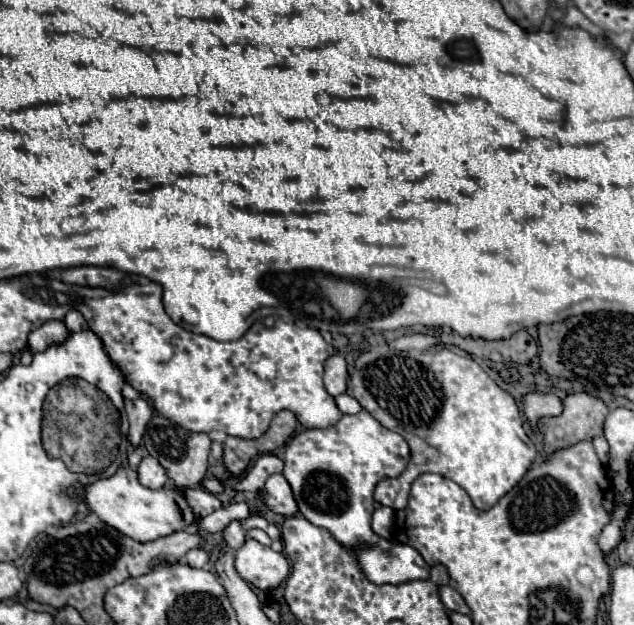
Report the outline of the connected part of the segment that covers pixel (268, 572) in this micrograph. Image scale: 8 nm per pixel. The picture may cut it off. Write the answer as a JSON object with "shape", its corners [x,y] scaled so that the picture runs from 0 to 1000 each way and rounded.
{"shape":[[[391,862],[372,882],[369,898],[379,923],[413,946],[435,942],[457,917],[457,904],[445,885],[435,885],[401,862]]]}

